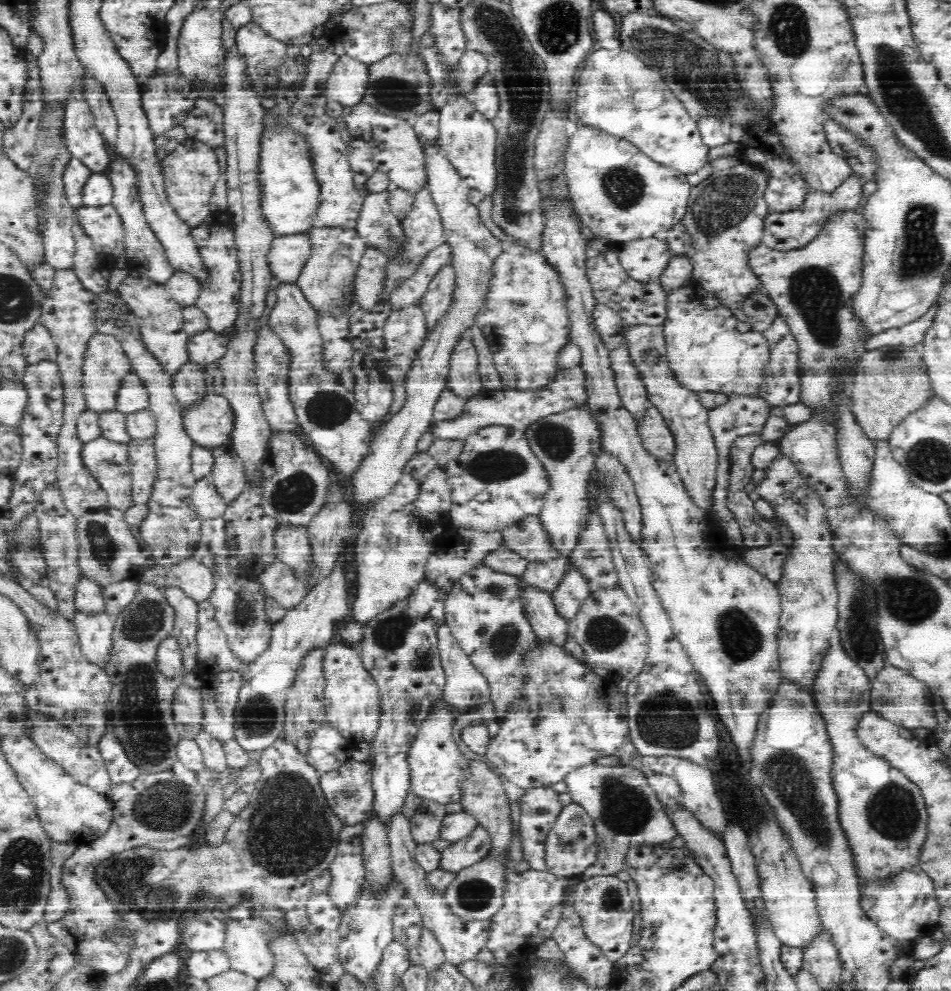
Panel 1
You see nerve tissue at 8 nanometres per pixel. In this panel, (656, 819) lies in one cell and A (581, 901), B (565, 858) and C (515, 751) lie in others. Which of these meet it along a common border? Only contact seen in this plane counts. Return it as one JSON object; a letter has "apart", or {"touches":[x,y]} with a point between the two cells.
{"A":{"touches":[596,875]},"B":{"touches":[594,834]},"C":{"touches":[577,767]}}

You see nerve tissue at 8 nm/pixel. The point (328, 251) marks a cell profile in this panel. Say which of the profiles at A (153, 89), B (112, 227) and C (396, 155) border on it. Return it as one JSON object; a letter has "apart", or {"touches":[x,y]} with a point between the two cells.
{"A":"apart","B":"apart","C":"apart"}

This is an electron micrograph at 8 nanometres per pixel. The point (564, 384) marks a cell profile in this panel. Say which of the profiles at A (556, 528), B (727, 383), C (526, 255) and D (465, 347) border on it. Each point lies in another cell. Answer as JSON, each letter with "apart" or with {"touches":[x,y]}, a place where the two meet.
{"A":{"touches":[551,414]},"B":"apart","C":{"touches":[536,389]},"D":{"touches":[475,395]}}

